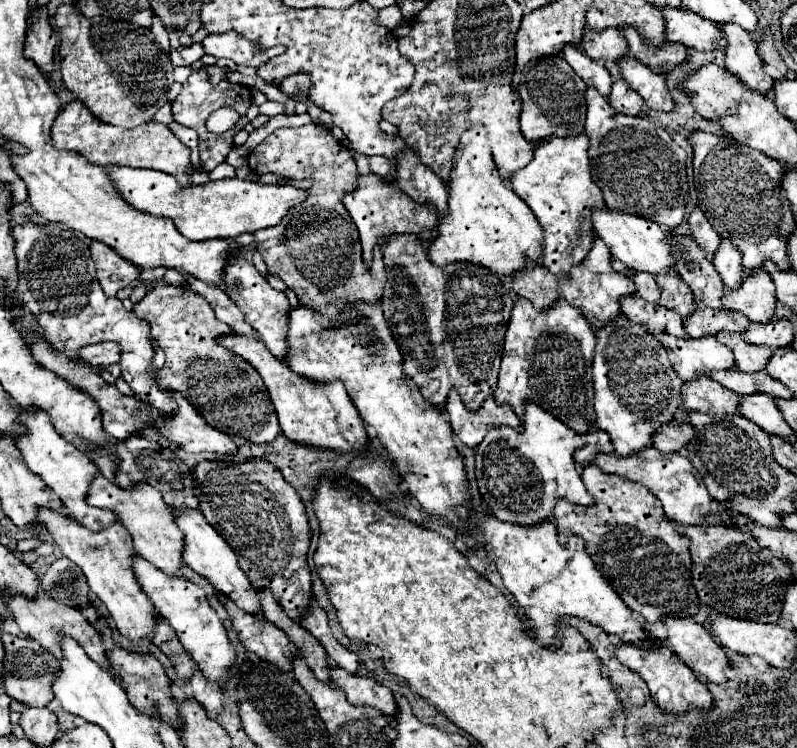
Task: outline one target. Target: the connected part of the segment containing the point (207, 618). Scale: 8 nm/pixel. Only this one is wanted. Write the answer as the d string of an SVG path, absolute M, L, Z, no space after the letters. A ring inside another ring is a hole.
M140 556L132 558L132 570L136 572L136 580L142 586L144 594L154 602L156 612L170 622L170 626L176 630L182 646L190 652L190 656L200 666L200 670L206 674L206 678L212 682L218 682L222 686L226 680L228 668L234 664L236 652L228 640L228 634L226 634L220 618L208 606L206 592L198 584L194 584L186 578L164 574L162 570L158 570L156 566L152 566L148 560L144 560Z

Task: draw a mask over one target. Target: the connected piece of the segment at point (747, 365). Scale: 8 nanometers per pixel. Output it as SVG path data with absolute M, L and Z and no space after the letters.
M718 332L716 338L734 352L736 368L738 368L738 370L744 370L744 372L762 370L762 368L764 368L764 362L768 362L768 354L772 354L772 348L748 344L748 342L744 342L744 340L740 338L740 334Z

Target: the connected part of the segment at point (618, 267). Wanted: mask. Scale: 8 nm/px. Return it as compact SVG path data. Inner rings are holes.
M612 258L612 268L616 272L622 272L626 274L634 284L636 284L636 296L648 300L648 302L658 302L660 298L660 288L656 286L656 278L652 274L644 274L644 272L636 272L636 270L630 270L628 266L620 264L616 258Z

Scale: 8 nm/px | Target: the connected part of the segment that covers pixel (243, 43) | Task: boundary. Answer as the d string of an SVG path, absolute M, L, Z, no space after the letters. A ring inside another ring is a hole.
M236 32L208 34L202 40L202 46L204 46L204 52L212 54L214 58L230 58L232 62L244 64L244 66L260 66L266 60L284 52L284 46L274 46L270 50L252 46L246 38L240 38Z

